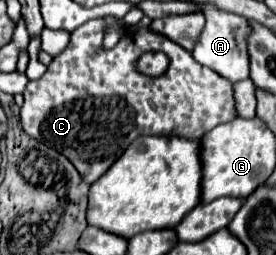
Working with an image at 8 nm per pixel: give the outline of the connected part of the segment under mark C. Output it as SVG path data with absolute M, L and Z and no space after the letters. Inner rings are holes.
M101 18L89 20L81 24L77 30L73 30L69 46L59 56L55 56L55 60L47 66L47 72L39 80L31 82L31 86L27 84L23 98L25 98L21 106L23 130L31 138L37 138L45 146L61 152L77 168L77 172L87 184L99 180L99 176L105 174L111 168L111 164L127 150L127 146L141 134L181 136L181 138L199 140L205 132L209 132L217 124L231 122L233 118L239 116L235 108L235 94L231 80L223 78L221 74L213 72L207 66L201 66L191 56L191 52L147 28L131 32L131 40L121 40L115 48L107 50L103 48ZM145 52L165 52L167 56L173 56L165 74L147 76L137 70L137 60Z

